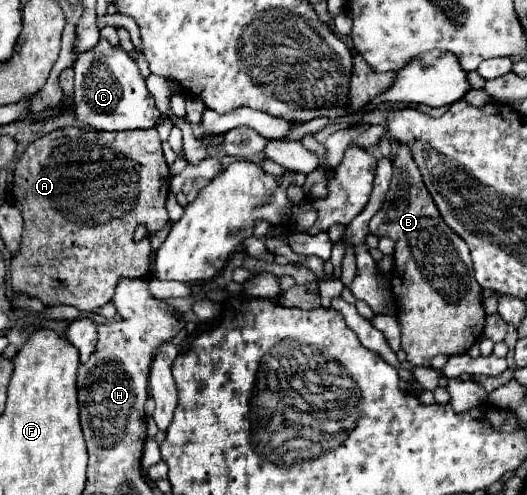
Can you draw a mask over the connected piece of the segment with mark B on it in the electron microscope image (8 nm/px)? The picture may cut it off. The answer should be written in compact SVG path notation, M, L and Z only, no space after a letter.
M406 143L398 145L398 153L392 165L394 165L394 175L390 181L390 191L386 195L382 209L370 221L370 233L386 235L396 241L394 273L392 273L396 317L402 331L402 349L406 353L406 359L412 367L418 367L440 353L446 357L466 353L482 337L486 313L480 295L482 287L476 285L474 279L468 245L460 237L456 237L456 233L452 233L452 229L448 229L448 225L440 217L438 207L434 205Z

